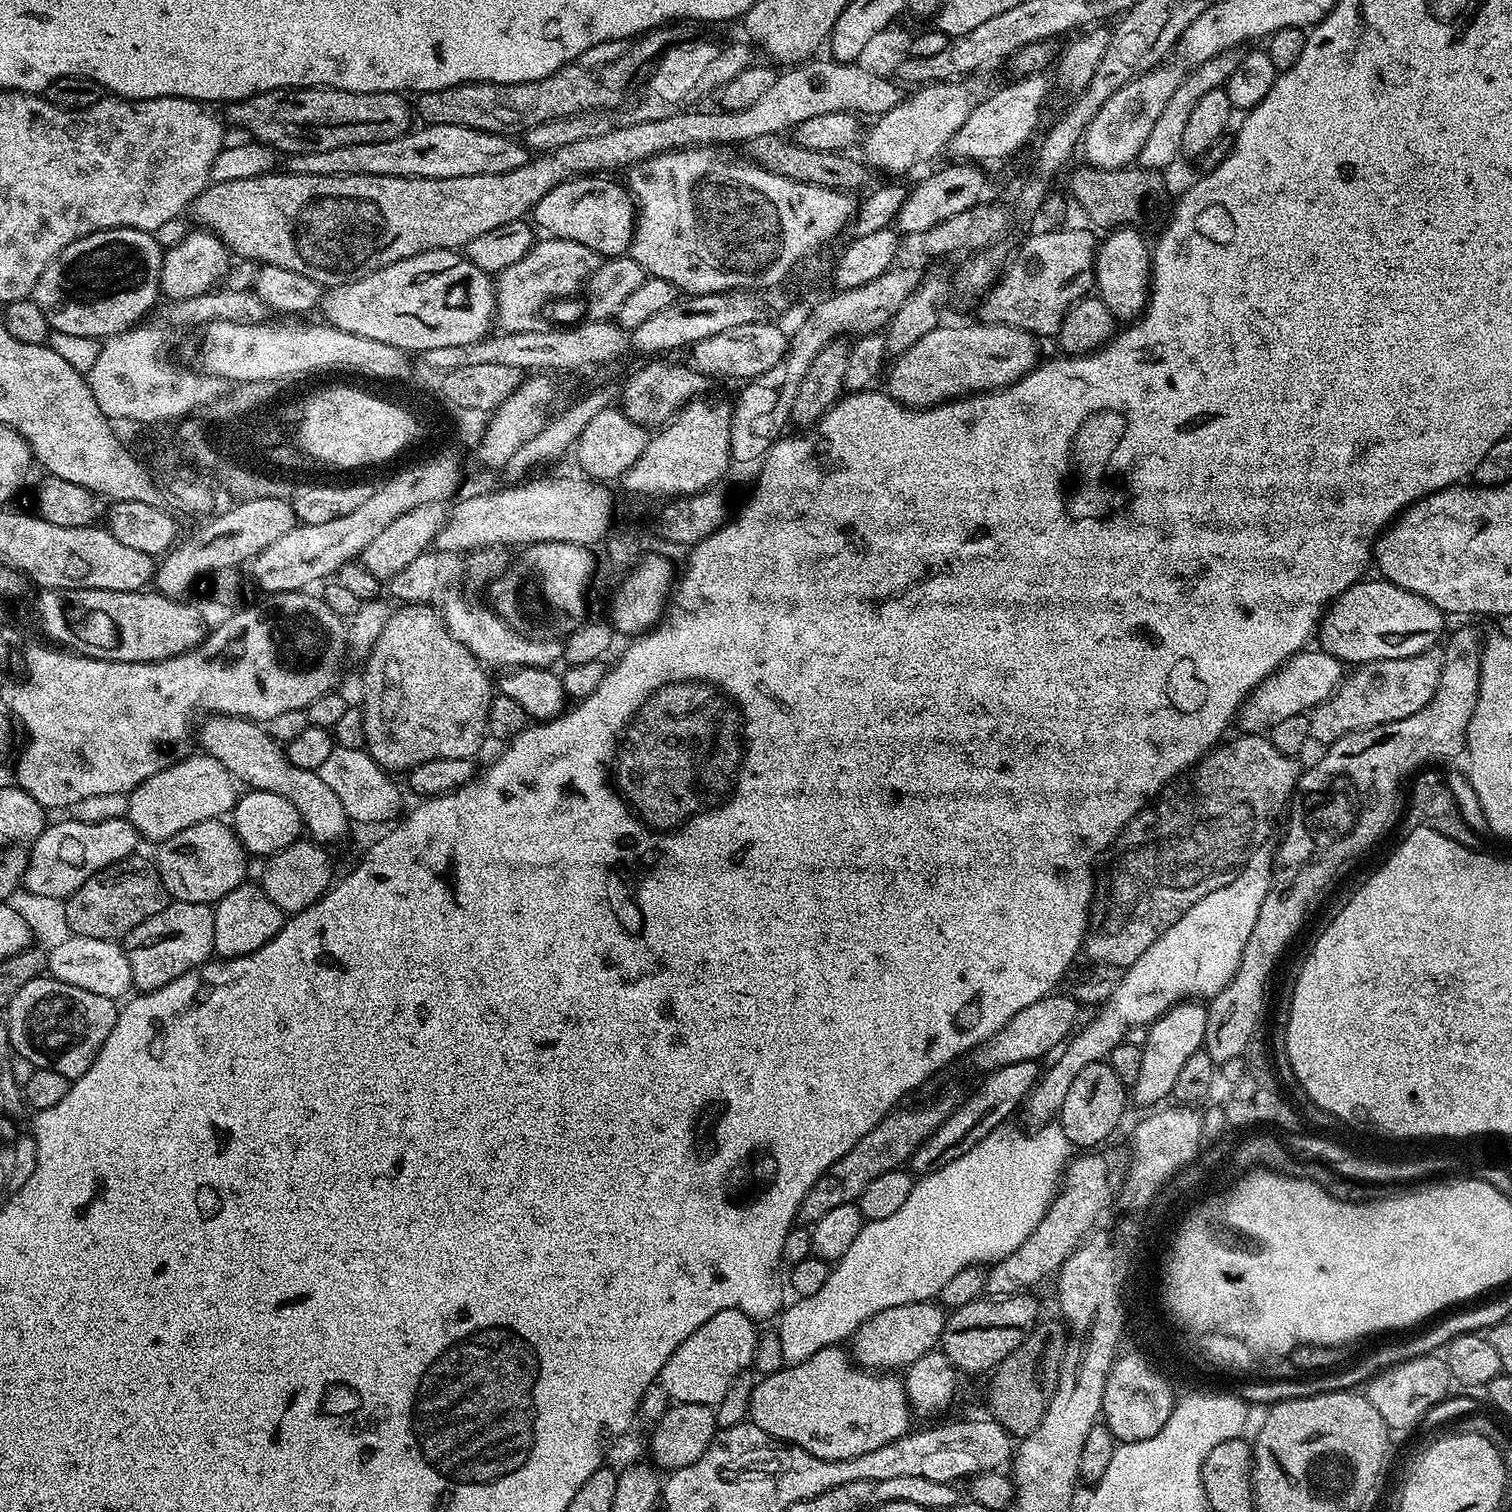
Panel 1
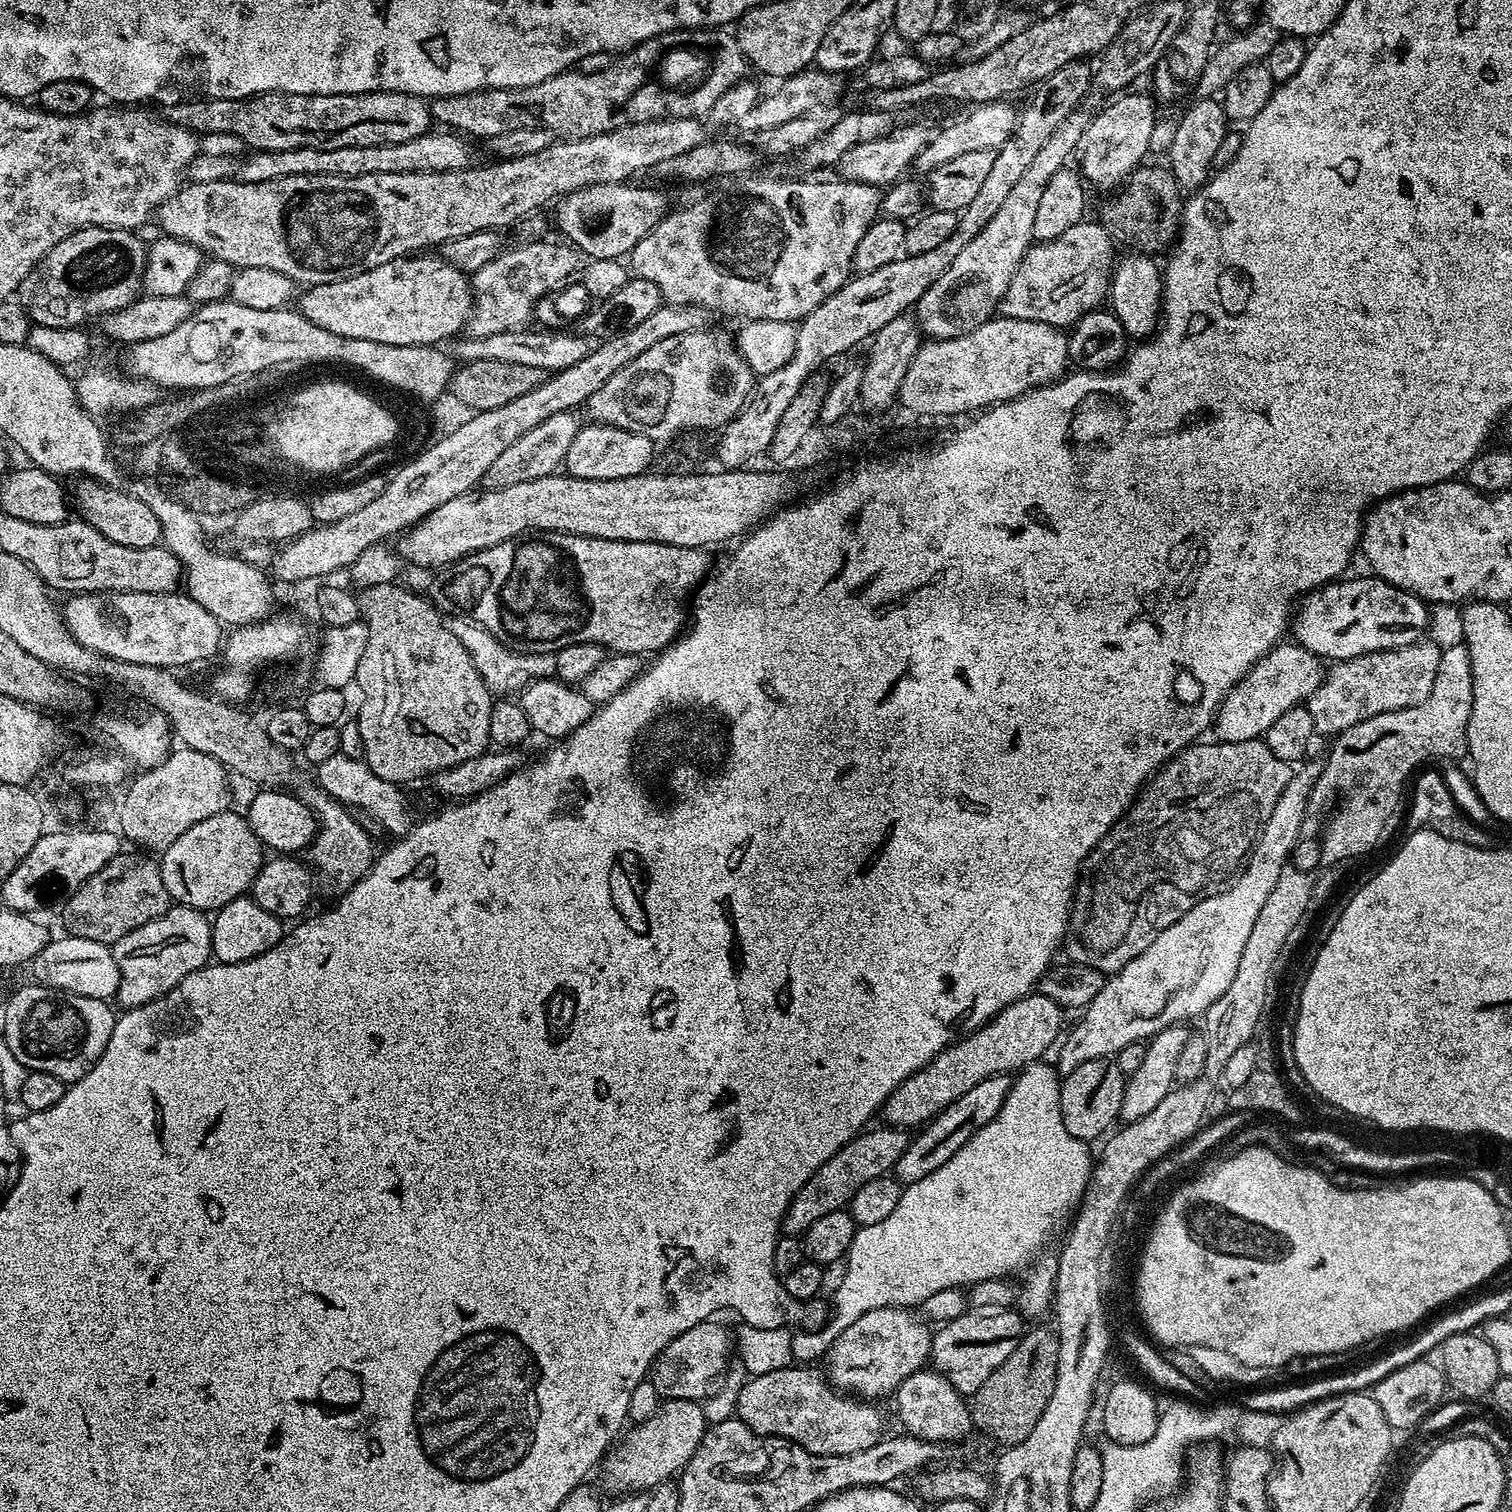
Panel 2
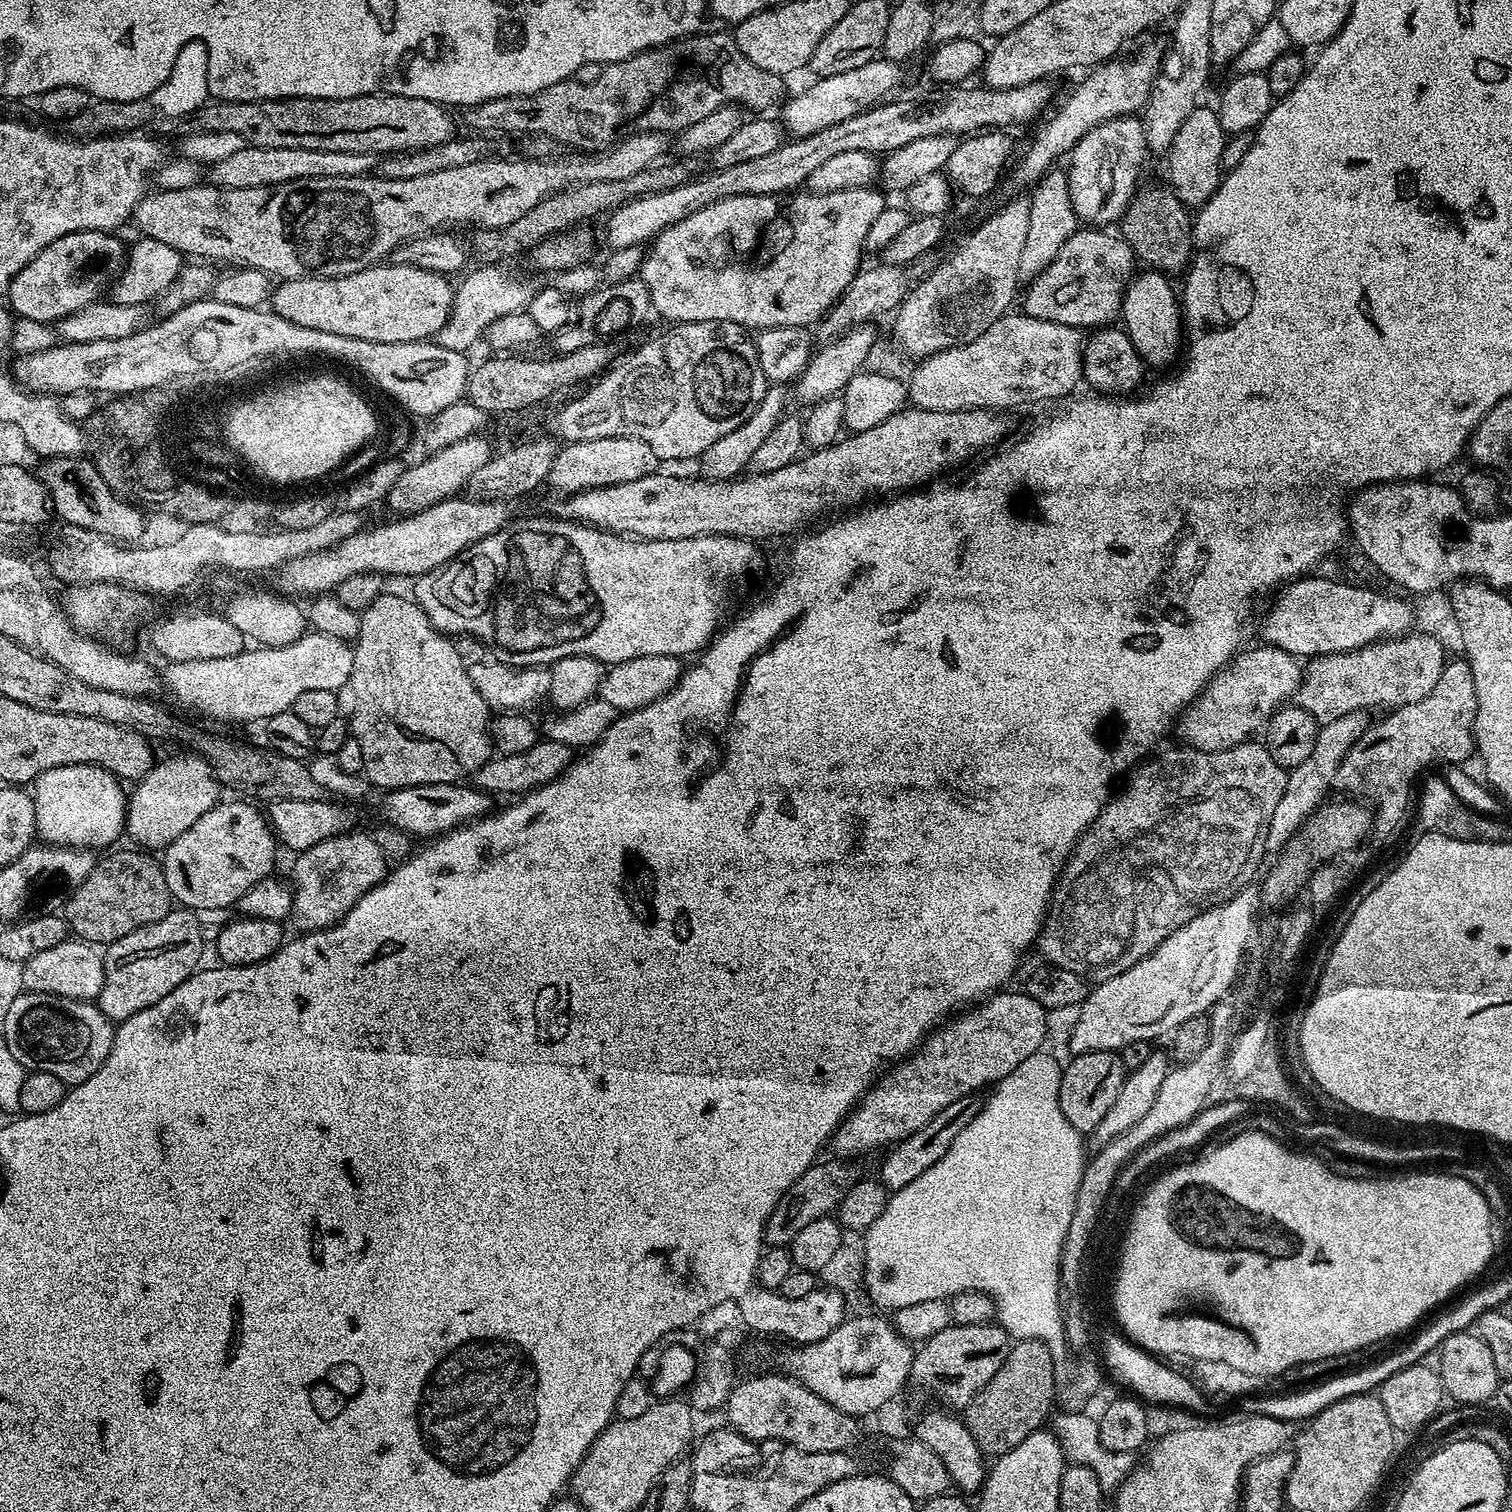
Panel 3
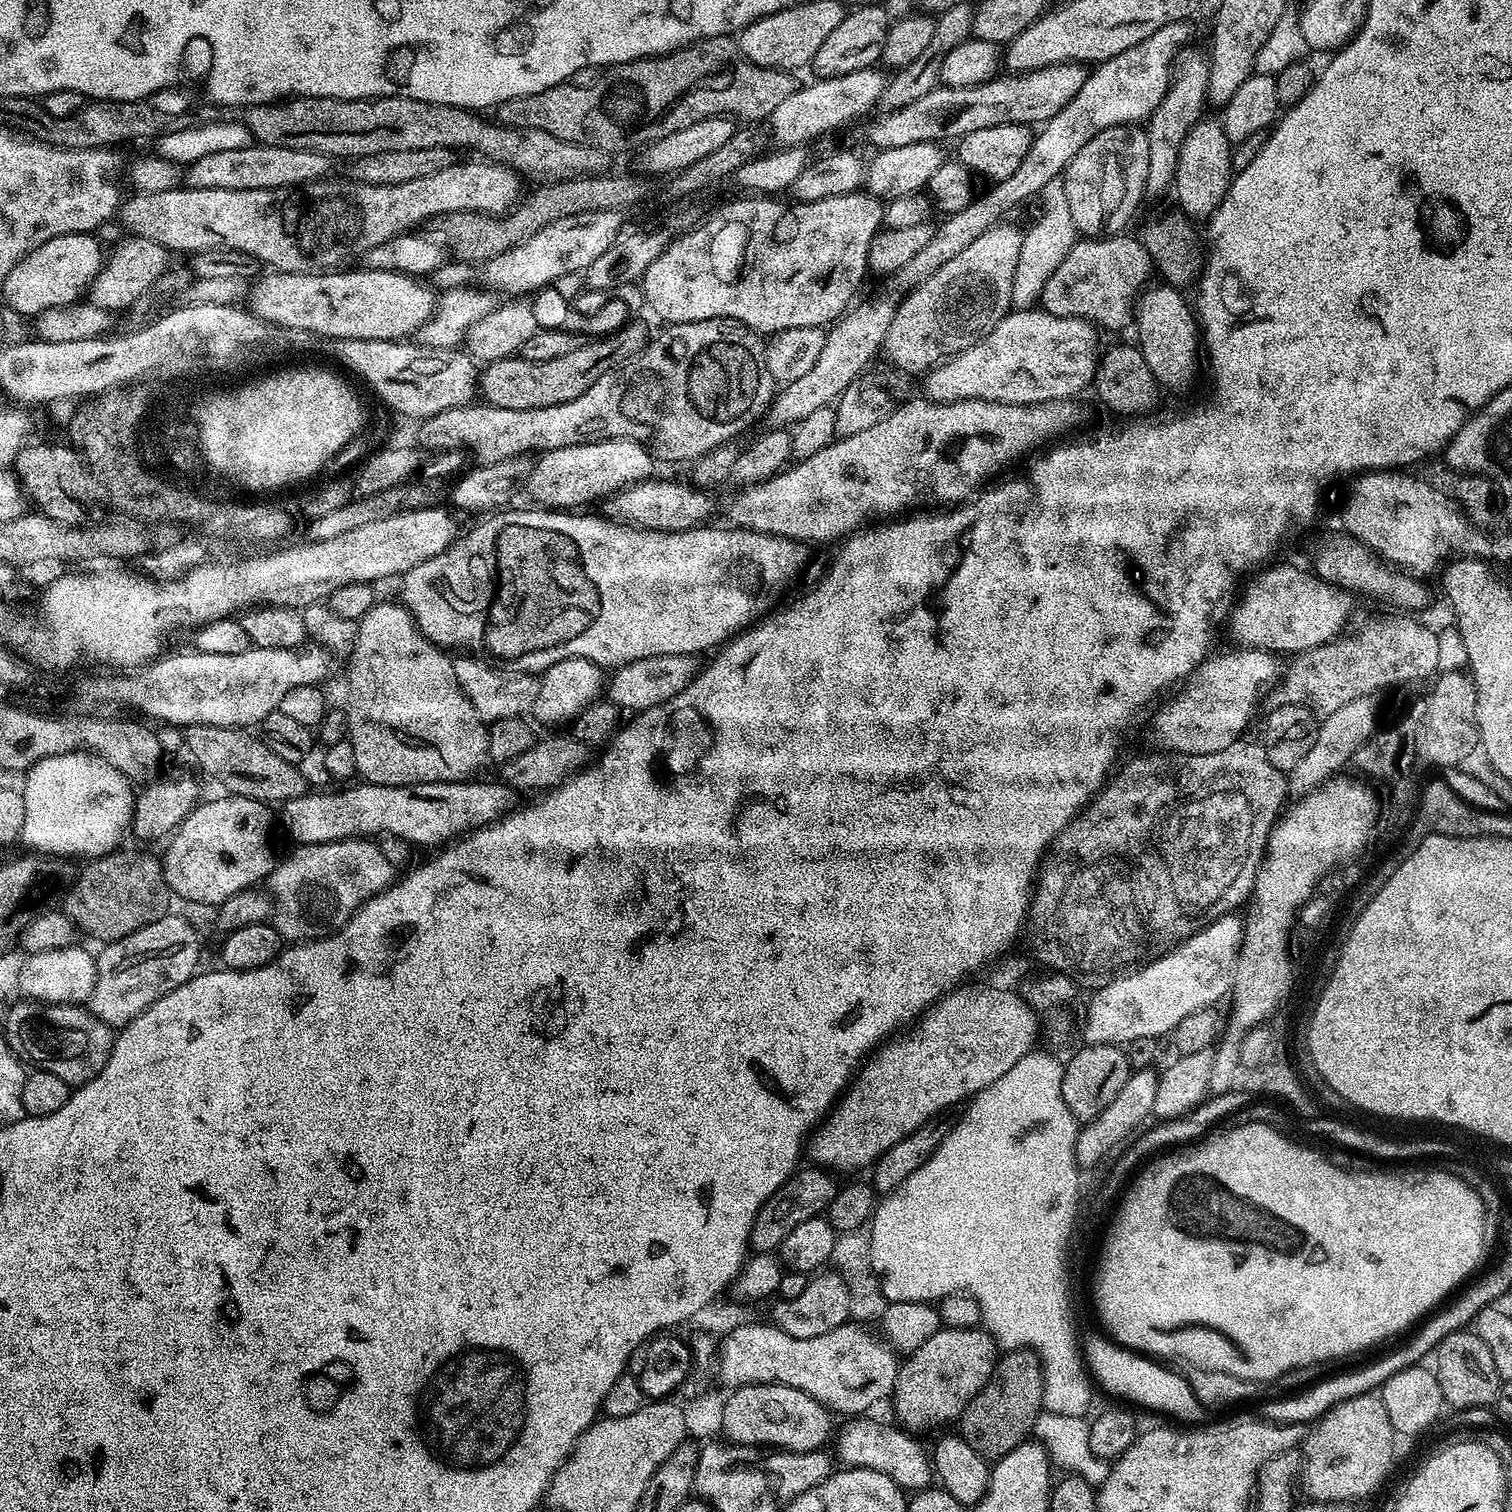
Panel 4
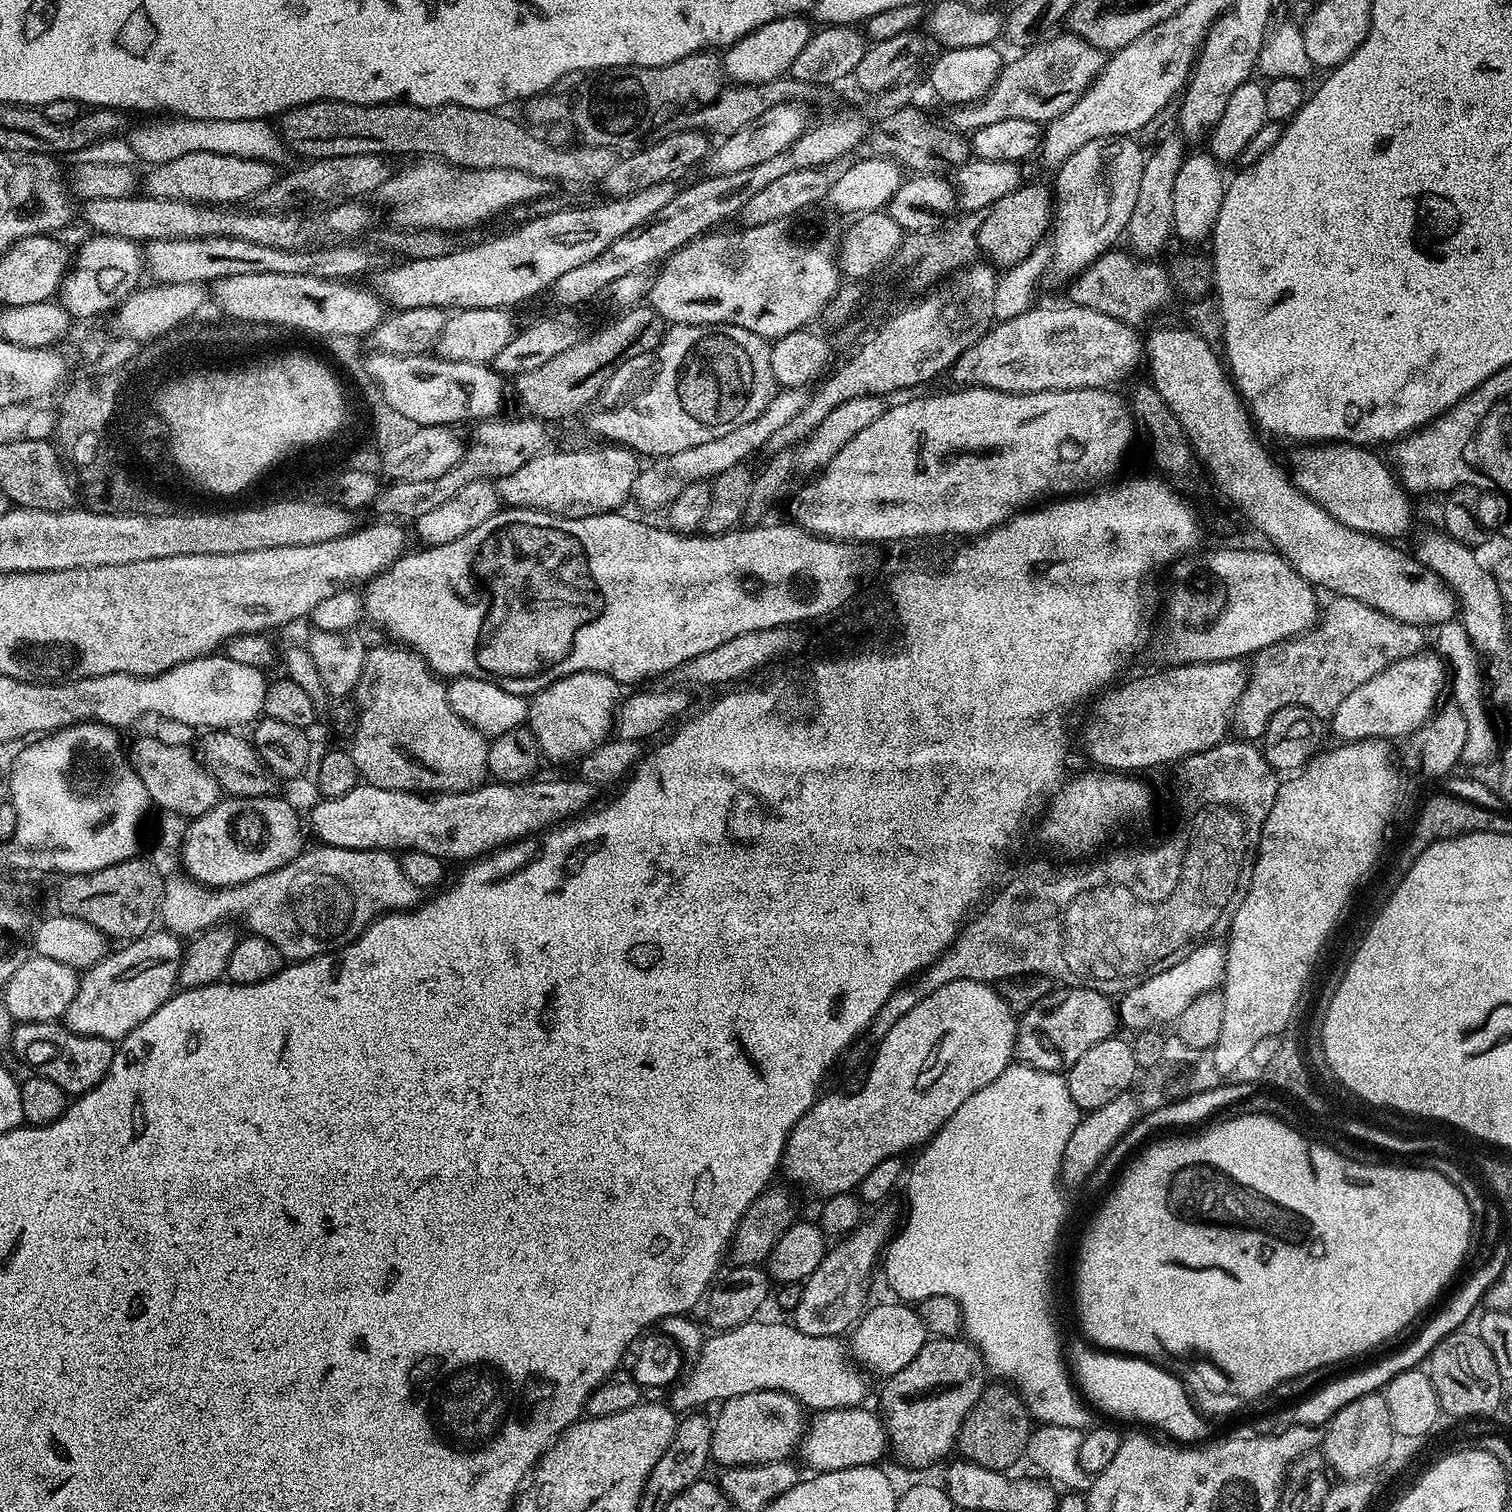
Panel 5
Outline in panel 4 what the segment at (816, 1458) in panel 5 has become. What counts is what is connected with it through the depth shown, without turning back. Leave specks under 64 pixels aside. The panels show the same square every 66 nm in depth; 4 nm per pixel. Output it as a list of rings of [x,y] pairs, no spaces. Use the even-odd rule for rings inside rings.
[[[868,1418],[849,1419],[847,1421],[848,1425],[846,1425],[841,1432],[839,1429],[839,1431],[835,1433],[834,1444],[836,1440],[836,1452],[834,1451],[834,1456],[839,1463],[841,1460],[841,1465],[849,1468],[869,1468],[870,1470],[878,1470],[882,1474],[892,1477],[892,1479],[905,1490],[919,1490],[929,1487],[929,1485],[933,1483],[934,1469],[930,1463],[930,1456],[926,1448],[924,1452],[923,1446],[916,1441],[919,1439],[913,1438],[907,1431],[901,1430],[899,1427],[893,1426],[893,1428],[891,1428],[888,1424],[880,1425],[876,1420],[864,1419]]]

